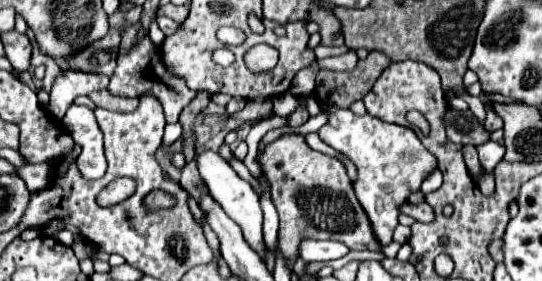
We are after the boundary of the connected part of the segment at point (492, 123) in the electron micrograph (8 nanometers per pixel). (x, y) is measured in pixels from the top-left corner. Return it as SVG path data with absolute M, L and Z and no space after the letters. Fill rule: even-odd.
M484 102L484 108L486 108L486 120L484 120L484 126L488 128L488 130L498 130L498 128L502 128L502 118L494 112L494 108L488 104L488 102Z

